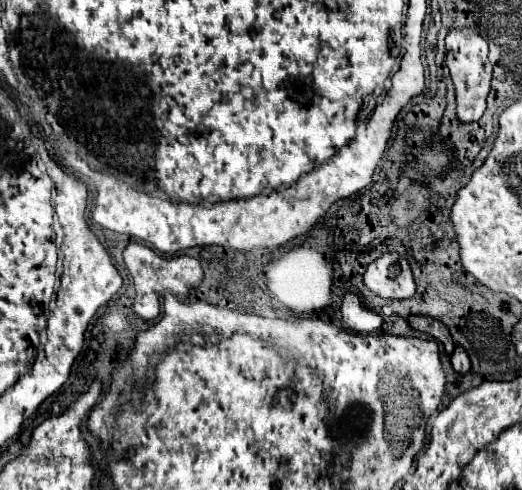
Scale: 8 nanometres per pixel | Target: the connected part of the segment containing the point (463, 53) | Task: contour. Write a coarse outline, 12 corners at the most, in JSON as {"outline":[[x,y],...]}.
{"outline":[[470,28],[446,36],[458,120],[486,110],[488,42]]}

